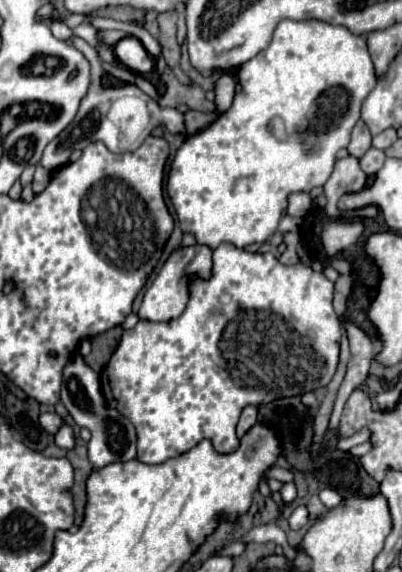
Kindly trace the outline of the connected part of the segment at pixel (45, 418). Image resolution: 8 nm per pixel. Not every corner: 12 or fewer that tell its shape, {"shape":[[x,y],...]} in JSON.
{"shape":[[41,413],[39,423],[55,435],[63,425],[61,415]]}

